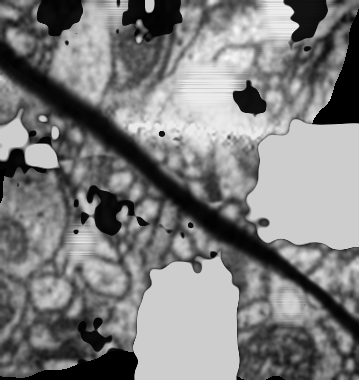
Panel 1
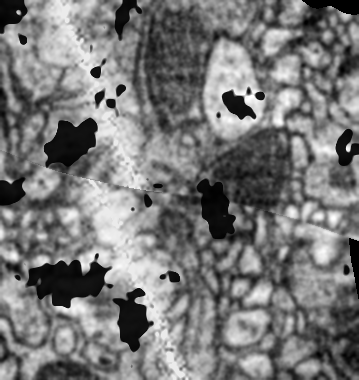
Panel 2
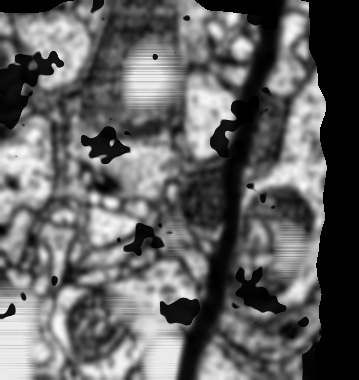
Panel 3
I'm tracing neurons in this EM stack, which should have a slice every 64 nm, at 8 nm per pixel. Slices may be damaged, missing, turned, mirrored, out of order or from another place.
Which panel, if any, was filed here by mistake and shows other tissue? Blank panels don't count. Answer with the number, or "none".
none

